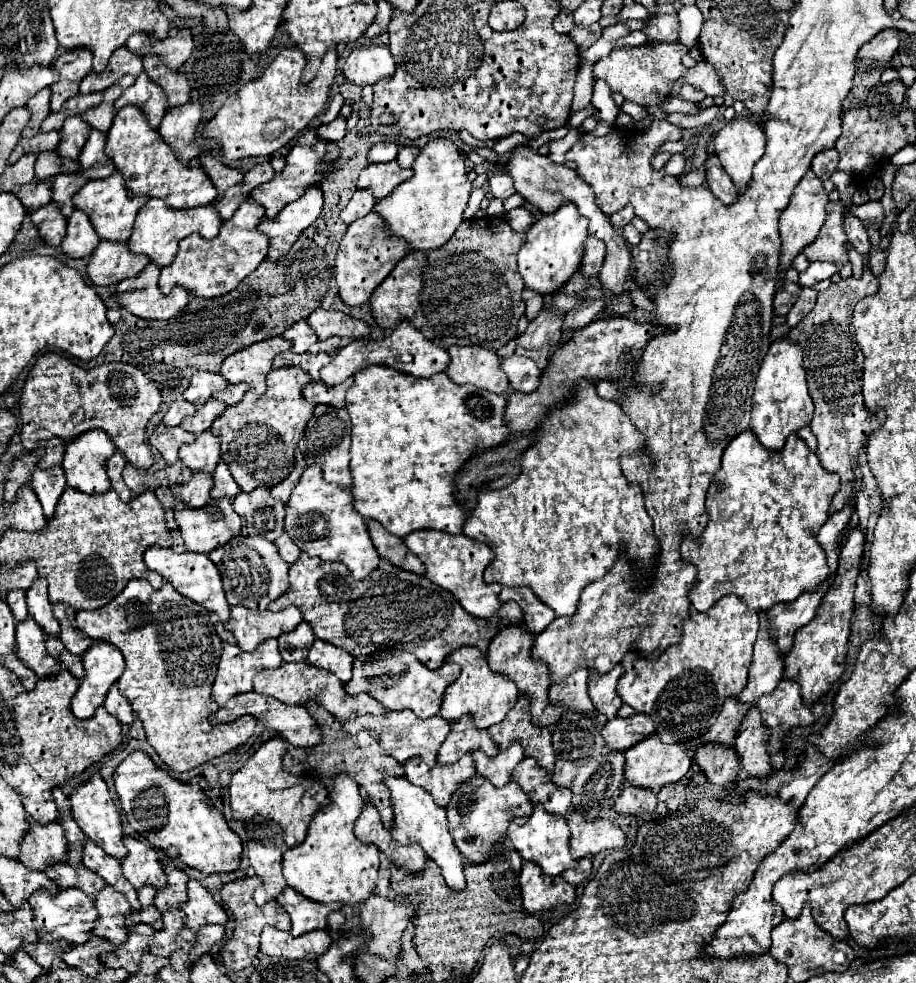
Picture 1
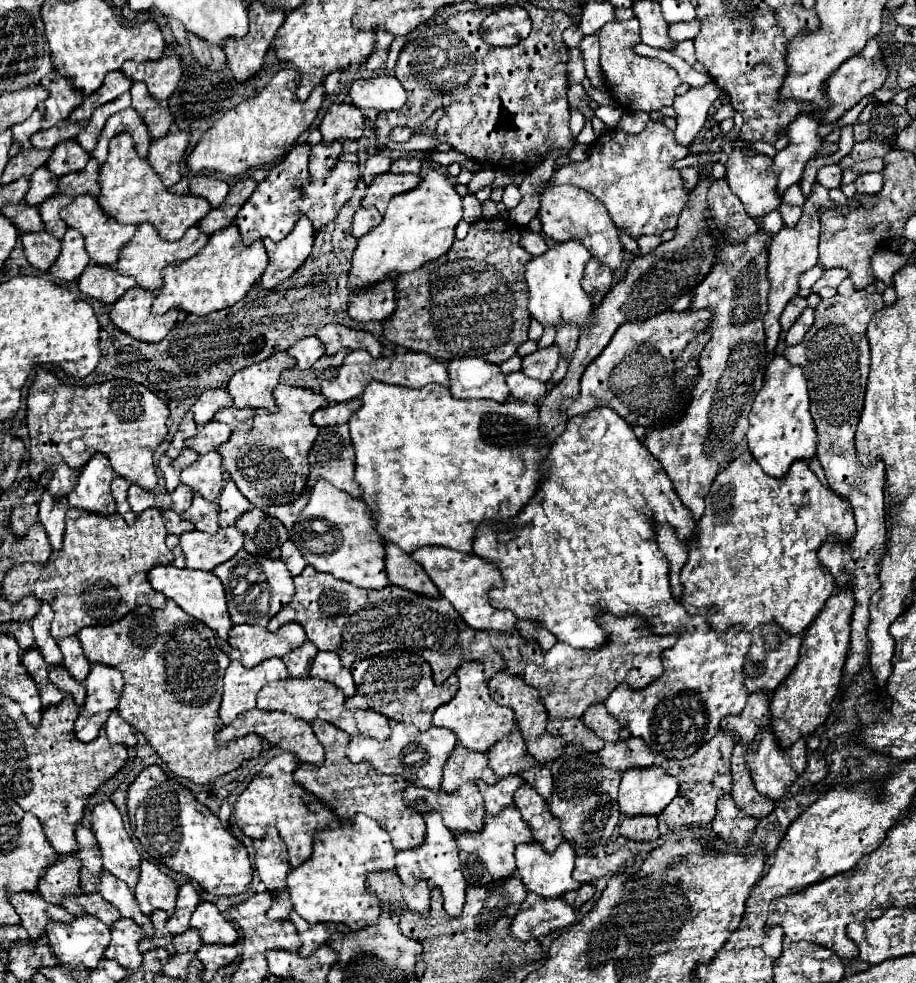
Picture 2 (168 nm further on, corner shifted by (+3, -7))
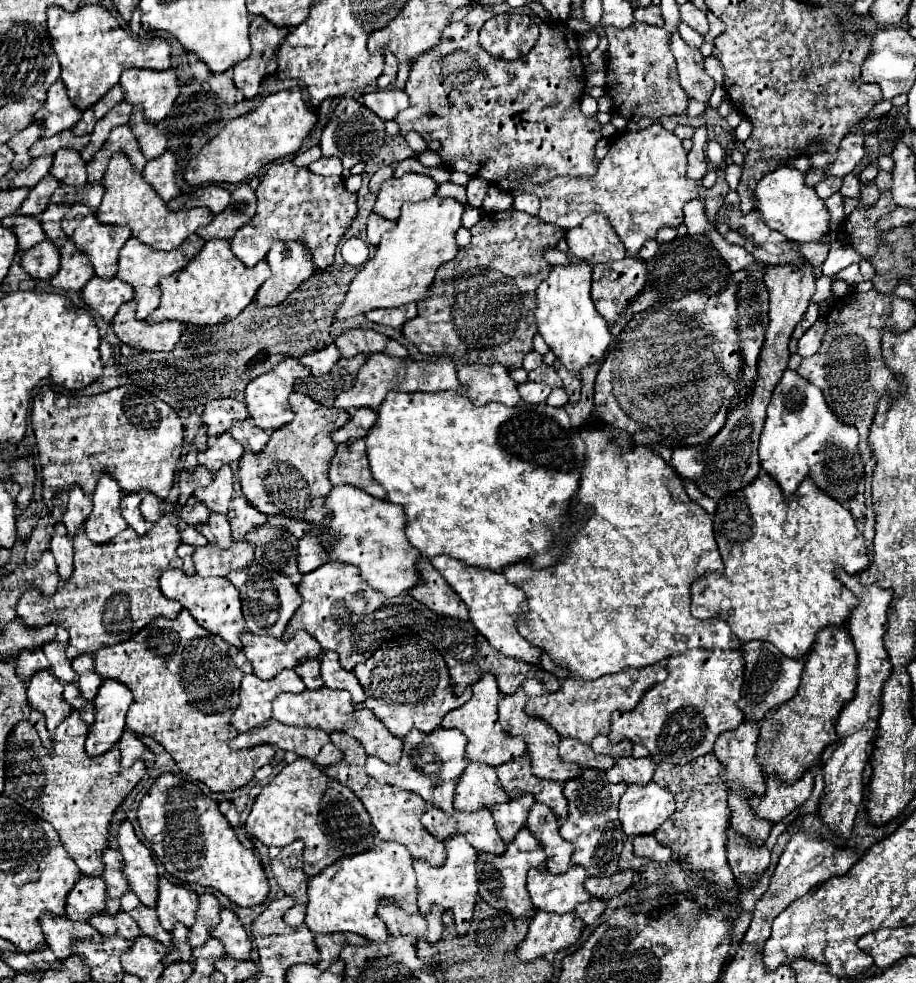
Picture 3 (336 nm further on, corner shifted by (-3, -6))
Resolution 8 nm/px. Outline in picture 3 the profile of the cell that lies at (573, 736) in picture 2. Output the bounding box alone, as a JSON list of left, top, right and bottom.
[560,738,614,770]

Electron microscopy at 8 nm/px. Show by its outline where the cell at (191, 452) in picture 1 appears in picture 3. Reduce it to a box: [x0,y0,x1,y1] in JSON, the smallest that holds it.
[194,466,234,514]

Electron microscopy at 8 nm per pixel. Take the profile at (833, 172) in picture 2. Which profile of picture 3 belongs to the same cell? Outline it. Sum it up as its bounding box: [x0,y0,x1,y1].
[840,174,860,198]

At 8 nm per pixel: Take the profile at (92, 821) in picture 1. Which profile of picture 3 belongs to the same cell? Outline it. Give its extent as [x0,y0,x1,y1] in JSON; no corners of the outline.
[116,820,158,908]

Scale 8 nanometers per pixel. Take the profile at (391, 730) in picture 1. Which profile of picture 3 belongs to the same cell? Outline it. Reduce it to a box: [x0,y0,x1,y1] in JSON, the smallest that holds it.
[366,730,466,814]

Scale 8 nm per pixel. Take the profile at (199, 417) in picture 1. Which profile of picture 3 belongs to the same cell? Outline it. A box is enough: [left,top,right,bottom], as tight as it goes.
[198,434,244,474]

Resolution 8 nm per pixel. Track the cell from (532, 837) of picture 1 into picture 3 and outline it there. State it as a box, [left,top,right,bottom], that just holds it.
[528,866,592,914]

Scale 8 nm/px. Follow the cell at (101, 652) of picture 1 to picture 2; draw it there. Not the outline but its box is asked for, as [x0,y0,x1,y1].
[74,663,124,741]

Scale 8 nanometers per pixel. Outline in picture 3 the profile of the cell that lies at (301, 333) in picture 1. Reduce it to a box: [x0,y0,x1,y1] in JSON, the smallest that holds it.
[298,344,340,376]

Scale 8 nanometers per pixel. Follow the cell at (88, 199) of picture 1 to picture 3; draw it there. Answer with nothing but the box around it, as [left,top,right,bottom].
[62,204,130,280]

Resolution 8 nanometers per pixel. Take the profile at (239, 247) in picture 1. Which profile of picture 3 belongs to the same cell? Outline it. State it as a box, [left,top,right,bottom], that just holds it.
[148,240,270,326]

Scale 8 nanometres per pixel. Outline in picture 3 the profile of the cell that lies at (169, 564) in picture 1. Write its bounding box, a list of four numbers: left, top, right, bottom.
[160,570,246,650]

